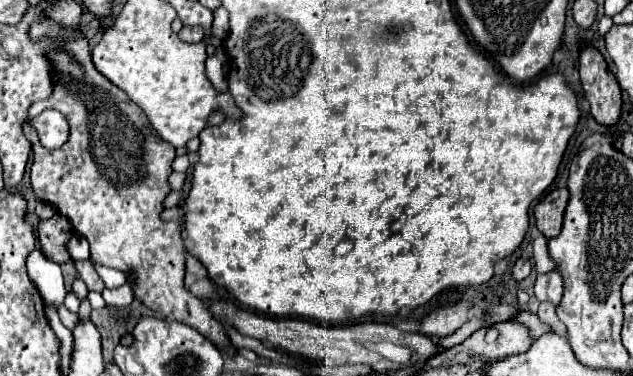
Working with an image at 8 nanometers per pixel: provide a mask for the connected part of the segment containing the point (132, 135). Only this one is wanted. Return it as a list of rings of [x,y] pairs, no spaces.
[[[44,20],[44,22],[32,24],[30,36],[32,38],[52,36],[54,40],[58,40],[58,46],[60,46],[58,52],[50,54],[54,92],[48,100],[40,100],[30,106],[30,118],[36,118],[38,114],[42,114],[48,108],[54,108],[64,114],[64,118],[70,126],[68,140],[60,148],[50,150],[40,144],[36,128],[30,122],[24,124],[24,134],[32,142],[32,150],[34,150],[34,162],[32,162],[30,176],[32,176],[32,190],[34,190],[36,198],[46,204],[56,206],[56,210],[72,222],[74,230],[90,242],[90,260],[94,264],[100,264],[106,268],[116,268],[116,270],[124,272],[128,278],[128,284],[134,292],[134,298],[140,300],[146,308],[162,314],[164,318],[174,318],[182,324],[192,326],[202,336],[208,336],[208,340],[216,348],[224,350],[230,358],[236,356],[236,348],[228,340],[222,324],[210,314],[208,306],[200,298],[196,298],[194,294],[190,294],[184,288],[182,278],[184,278],[186,254],[184,254],[182,236],[180,236],[182,226],[174,224],[174,222],[162,222],[158,218],[158,214],[162,212],[162,200],[170,192],[168,176],[172,172],[170,164],[176,156],[174,148],[168,142],[160,140],[160,136],[148,124],[146,114],[136,104],[132,104],[132,100],[120,88],[116,88],[100,72],[94,70],[86,38],[76,36],[74,44],[66,42],[60,24],[56,24],[54,20]]]

